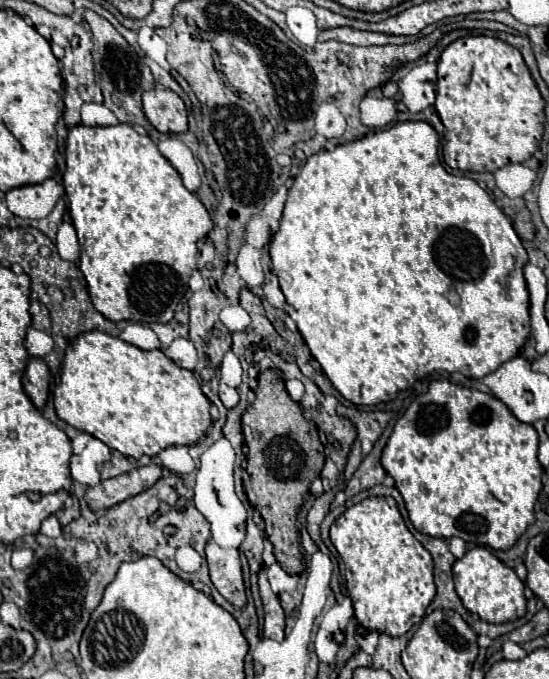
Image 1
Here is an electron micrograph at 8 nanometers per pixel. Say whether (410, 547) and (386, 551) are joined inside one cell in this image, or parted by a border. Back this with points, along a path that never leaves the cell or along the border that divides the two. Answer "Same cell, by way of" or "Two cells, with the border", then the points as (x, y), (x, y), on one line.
Same cell, by way of (397, 548)

